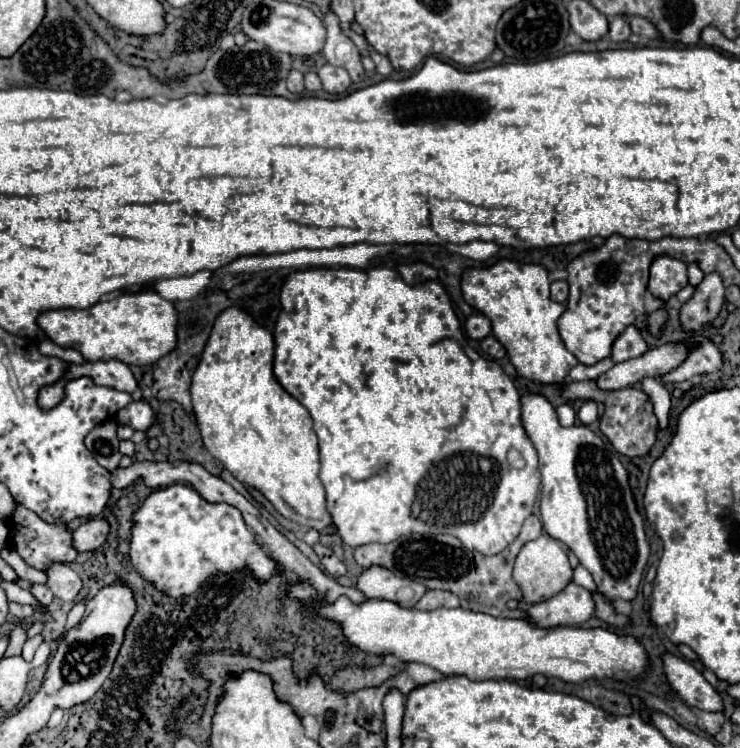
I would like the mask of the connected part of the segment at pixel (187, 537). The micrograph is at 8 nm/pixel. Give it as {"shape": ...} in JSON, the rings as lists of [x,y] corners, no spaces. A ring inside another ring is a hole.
{"shape":[[[171,484],[159,492],[151,492],[151,496],[143,502],[143,506],[133,516],[131,534],[133,536],[131,536],[129,556],[137,572],[141,572],[141,576],[149,580],[157,590],[175,598],[193,594],[199,588],[199,584],[215,572],[231,572],[247,566],[253,570],[259,582],[265,582],[279,572],[277,562],[267,558],[263,546],[255,542],[255,534],[245,526],[243,516],[237,508],[229,504],[209,504],[185,484]]]}

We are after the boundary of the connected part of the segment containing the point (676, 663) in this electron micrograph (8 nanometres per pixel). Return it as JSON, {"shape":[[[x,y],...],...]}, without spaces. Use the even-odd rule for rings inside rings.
{"shape":[[[665,654],[663,670],[665,670],[667,682],[671,684],[671,688],[689,706],[707,710],[707,712],[723,710],[721,696],[711,688],[711,684],[701,676],[701,672],[695,670],[695,666],[691,662],[687,662],[675,654]]]}

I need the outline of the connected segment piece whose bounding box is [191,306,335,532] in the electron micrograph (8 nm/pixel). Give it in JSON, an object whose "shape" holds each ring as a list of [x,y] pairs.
{"shape":[[[231,306],[217,316],[191,382],[193,412],[203,444],[209,454],[219,460],[223,468],[229,470],[239,482],[257,488],[281,516],[301,526],[315,528],[317,532],[335,532],[331,516],[325,508],[325,490],[319,480],[319,452],[313,420],[309,412],[277,382],[273,374],[273,356],[273,334],[255,322],[247,310],[241,306]]]}

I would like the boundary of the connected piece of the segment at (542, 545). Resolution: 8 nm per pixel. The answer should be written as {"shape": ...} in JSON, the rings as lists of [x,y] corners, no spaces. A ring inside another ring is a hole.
{"shape":[[[543,534],[543,536],[539,536],[539,540],[531,540],[521,548],[521,552],[515,560],[513,578],[523,590],[523,600],[527,604],[537,604],[541,600],[553,598],[557,592],[563,592],[565,584],[569,584],[569,580],[573,578],[573,568],[567,560],[563,546],[549,534]],[[541,538],[545,538],[545,540],[541,540]]]}

